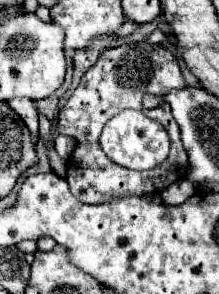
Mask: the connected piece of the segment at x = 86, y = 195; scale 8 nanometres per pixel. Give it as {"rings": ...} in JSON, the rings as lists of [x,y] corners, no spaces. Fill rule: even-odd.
{"rings":[[[139,42],[135,46],[127,44],[127,46],[105,50],[99,56],[99,60],[95,62],[95,66],[91,66],[85,72],[81,84],[75,88],[75,92],[71,94],[71,98],[65,102],[65,106],[59,110],[59,116],[57,116],[57,132],[67,134],[77,140],[77,148],[71,154],[71,162],[67,166],[65,178],[71,186],[71,192],[81,202],[99,204],[99,202],[107,202],[109,198],[115,198],[115,196],[161,194],[169,184],[173,184],[175,180],[185,176],[187,152],[181,144],[181,132],[179,132],[177,122],[171,116],[169,104],[163,102],[155,110],[143,110],[143,106],[141,106],[145,92],[169,94],[171,88],[181,88],[181,86],[187,86],[187,84],[183,80],[179,62],[177,62],[175,54],[169,52],[161,44],[153,46],[147,42]],[[127,108],[143,110],[147,114],[147,118],[161,122],[161,126],[165,126],[167,134],[171,136],[171,150],[169,150],[169,156],[165,158],[165,162],[161,162],[161,166],[155,166],[145,172],[135,172],[135,170],[113,164],[103,154],[103,150],[99,146],[99,136],[101,136],[105,122]]]}

